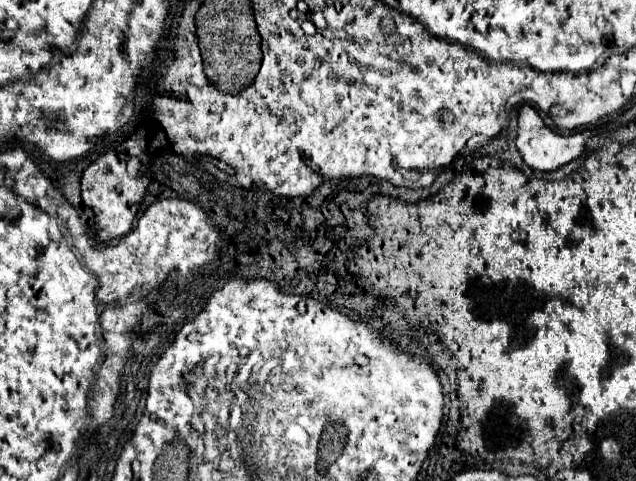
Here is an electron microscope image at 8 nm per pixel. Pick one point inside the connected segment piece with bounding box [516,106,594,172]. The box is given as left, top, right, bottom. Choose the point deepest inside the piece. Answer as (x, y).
(541, 148)

